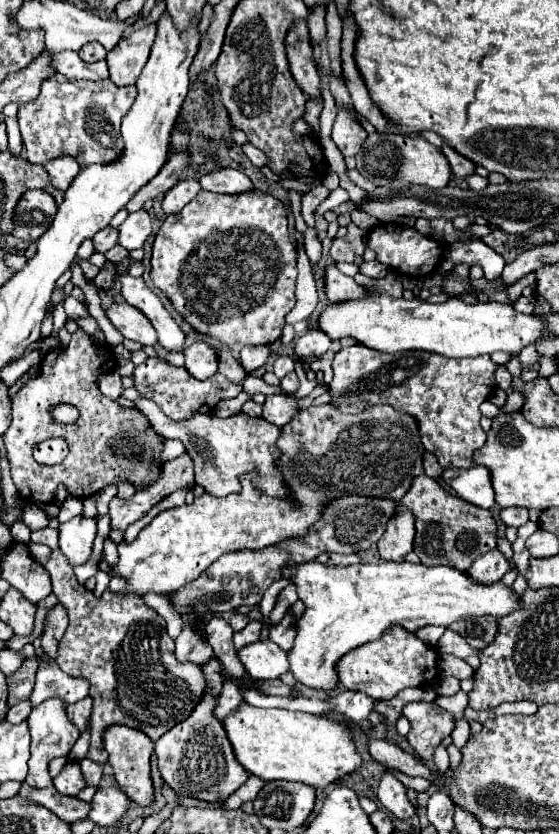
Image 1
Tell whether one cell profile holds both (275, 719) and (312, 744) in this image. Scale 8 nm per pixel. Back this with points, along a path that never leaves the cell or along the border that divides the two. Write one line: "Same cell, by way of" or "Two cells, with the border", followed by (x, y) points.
Same cell, by way of (288, 740)

